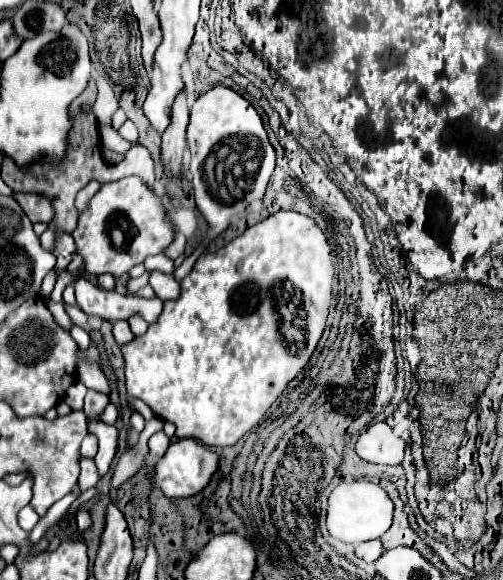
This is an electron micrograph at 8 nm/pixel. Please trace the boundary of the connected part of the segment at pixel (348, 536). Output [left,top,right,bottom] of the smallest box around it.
[327,479,393,543]

